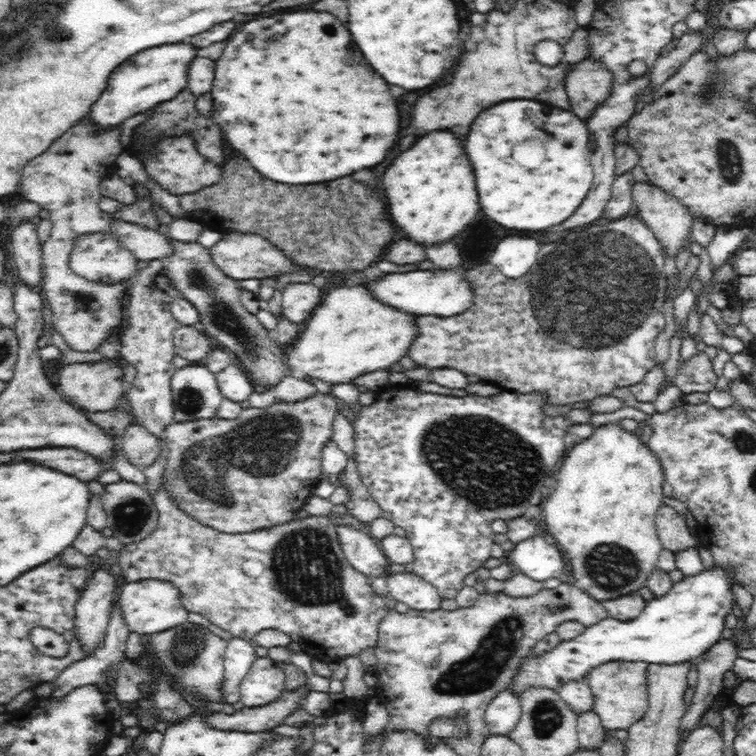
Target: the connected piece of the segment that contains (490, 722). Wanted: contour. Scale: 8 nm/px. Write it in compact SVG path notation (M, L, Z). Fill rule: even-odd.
M509 689L498 692L488 703L485 712L486 725L494 736L509 736L520 721L522 707L516 694Z

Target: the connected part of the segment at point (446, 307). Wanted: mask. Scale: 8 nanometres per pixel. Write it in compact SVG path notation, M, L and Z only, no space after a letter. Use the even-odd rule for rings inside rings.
M435 269L388 273L381 279L374 279L366 283L366 287L372 291L376 299L386 303L400 311L410 313L416 317L422 315L434 315L449 317L458 315L468 310L474 302L474 291L464 275L464 270Z

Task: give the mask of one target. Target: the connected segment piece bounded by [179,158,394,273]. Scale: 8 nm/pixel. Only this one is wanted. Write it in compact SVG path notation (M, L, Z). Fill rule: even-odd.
M232 158L221 167L223 176L208 187L198 192L179 196L179 202L185 212L185 217L196 221L212 232L238 231L242 234L259 235L272 245L282 249L299 265L314 271L334 271L346 273L348 271L362 271L379 255L384 248L389 247L394 240L394 226L392 216L388 216L384 202L362 182L344 176L332 182L320 182L310 186L286 186L274 184L270 180L256 180L260 174L248 164L246 158ZM315 233L318 244L306 246L304 236Z

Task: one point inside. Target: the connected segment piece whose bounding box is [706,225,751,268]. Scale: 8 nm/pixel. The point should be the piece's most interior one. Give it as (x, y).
(726, 240)

